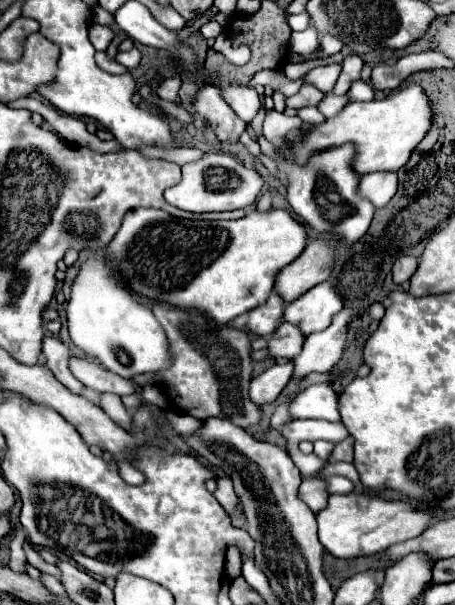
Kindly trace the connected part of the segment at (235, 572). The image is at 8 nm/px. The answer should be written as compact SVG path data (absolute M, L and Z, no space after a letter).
M230 546L226 550L226 576L232 576L232 578L240 576L240 566L242 566L240 554L238 554L238 550L234 546Z

